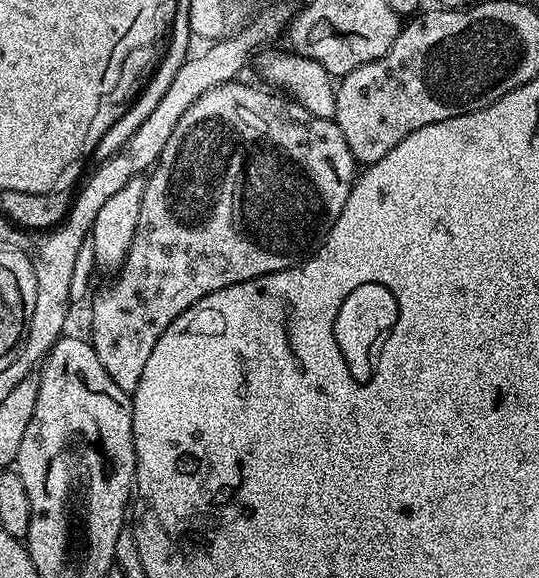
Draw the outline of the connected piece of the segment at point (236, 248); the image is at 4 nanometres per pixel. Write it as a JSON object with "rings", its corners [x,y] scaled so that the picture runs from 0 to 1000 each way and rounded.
{"rings":[[[453,140],[412,144],[365,168],[351,189],[343,189],[343,202],[328,209],[328,223],[321,223],[321,237],[314,237],[314,251],[306,251],[306,265],[299,265],[265,325],[262,348],[262,375],[254,375],[254,403],[247,410],[247,424],[239,431],[236,448],[212,478],[208,497],[191,497],[176,510],[169,524],[169,580],[165,592],[174,600],[180,618],[187,618],[187,631],[195,631],[195,645],[210,652],[210,666],[224,675],[247,680],[254,673],[254,659],[262,652],[262,638],[269,638],[269,625],[276,625],[276,611],[284,611],[284,597],[291,597],[291,583],[343,542],[373,514],[388,514],[388,507],[403,507],[403,500],[417,500],[425,493],[440,493],[447,486],[475,483],[499,472],[525,469],[562,453],[571,441],[590,434],[592,422],[633,375],[633,362],[640,362],[640,348],[647,348],[647,334],[662,308],[662,284],[655,265],[647,265],[647,251],[640,251],[640,237],[633,237],[633,223],[616,206],[581,201],[566,187],[544,182],[538,170],[501,156],[486,157],[481,151],[464,151]]]}

